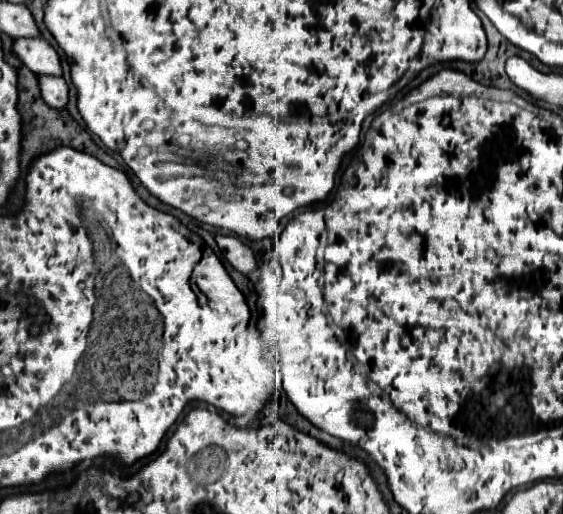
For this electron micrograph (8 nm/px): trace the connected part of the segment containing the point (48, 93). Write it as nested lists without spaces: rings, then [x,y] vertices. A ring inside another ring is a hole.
[[[38,76],[42,98],[48,106],[56,110],[66,110],[68,104],[68,84],[64,78],[52,78],[52,76]]]

